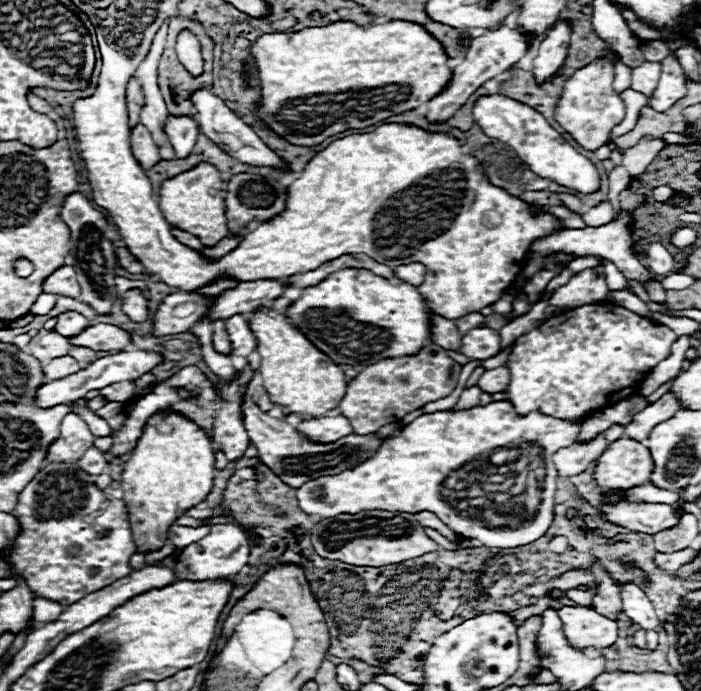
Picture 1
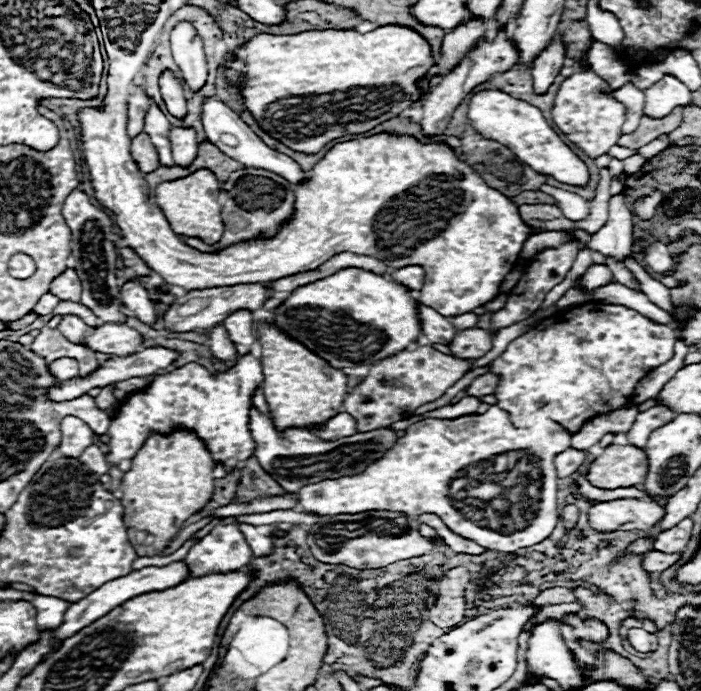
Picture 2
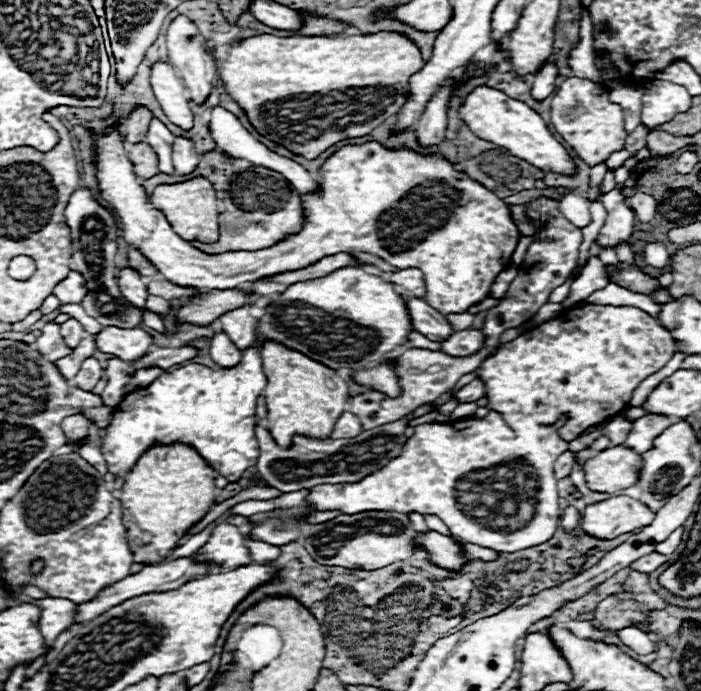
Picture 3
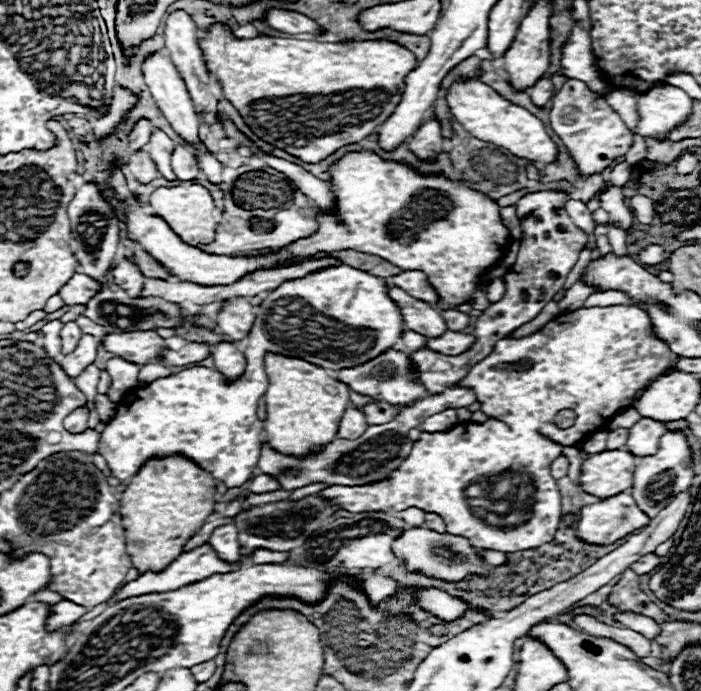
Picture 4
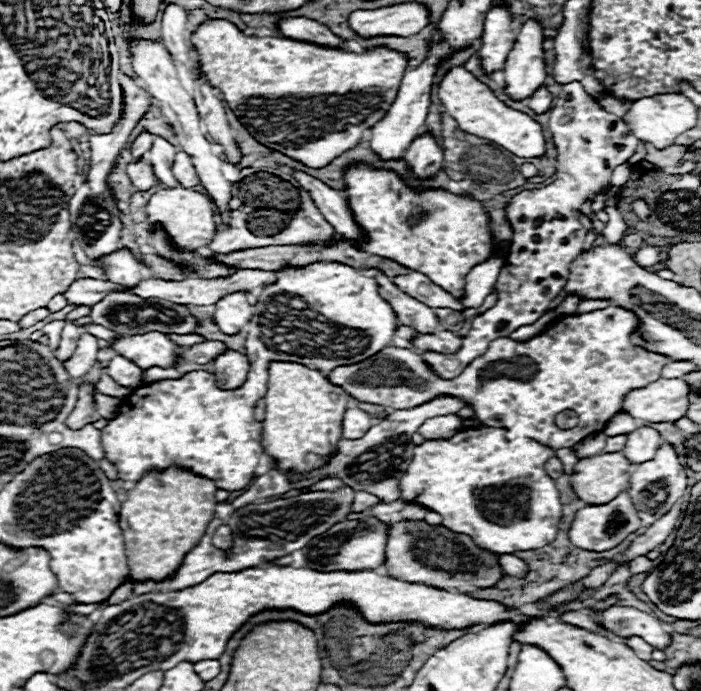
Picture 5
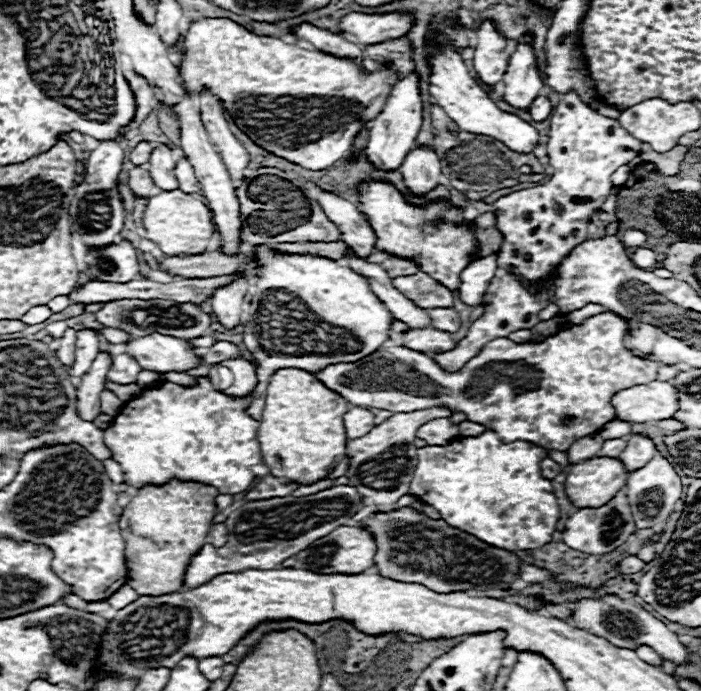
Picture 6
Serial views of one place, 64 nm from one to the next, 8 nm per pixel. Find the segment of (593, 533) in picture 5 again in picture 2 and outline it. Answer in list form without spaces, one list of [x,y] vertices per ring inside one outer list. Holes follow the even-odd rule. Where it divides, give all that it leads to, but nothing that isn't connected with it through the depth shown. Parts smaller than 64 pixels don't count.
[[[618,498],[590,506],[588,520],[598,532],[624,532],[624,530],[650,530],[660,518],[664,508],[650,500]]]

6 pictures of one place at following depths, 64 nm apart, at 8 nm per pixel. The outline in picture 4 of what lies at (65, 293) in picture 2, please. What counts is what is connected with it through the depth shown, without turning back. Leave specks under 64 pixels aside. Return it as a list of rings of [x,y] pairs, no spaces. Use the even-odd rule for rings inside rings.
[[[74,274],[68,280],[68,284],[58,292],[58,296],[62,296],[64,304],[74,306],[74,304],[86,304],[98,292],[100,292],[100,284],[96,280],[92,280],[86,274]]]

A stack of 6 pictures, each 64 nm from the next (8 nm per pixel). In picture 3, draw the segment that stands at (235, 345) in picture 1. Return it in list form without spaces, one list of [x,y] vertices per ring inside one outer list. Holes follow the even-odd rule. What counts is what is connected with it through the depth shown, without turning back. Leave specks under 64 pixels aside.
[[[250,304],[234,308],[218,318],[220,328],[230,336],[230,340],[240,348],[248,348],[254,342],[254,326],[256,318],[250,316]]]

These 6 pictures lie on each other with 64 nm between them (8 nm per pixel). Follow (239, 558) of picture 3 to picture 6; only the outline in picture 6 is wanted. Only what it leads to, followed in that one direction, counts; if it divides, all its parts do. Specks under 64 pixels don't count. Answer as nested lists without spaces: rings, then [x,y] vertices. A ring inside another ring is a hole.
[[[214,524],[210,526],[210,532],[208,532],[208,542],[216,548],[224,546],[226,544],[226,536],[228,536],[228,530],[224,524]]]

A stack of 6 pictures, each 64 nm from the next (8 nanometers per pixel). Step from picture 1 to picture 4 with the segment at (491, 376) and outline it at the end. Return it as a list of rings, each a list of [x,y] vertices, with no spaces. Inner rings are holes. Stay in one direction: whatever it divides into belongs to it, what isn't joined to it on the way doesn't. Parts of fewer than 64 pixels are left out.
[[[446,388],[446,392],[428,396],[410,408],[402,408],[398,412],[398,416],[386,424],[368,426],[368,430],[356,440],[336,438],[334,442],[330,442],[326,446],[326,450],[322,454],[318,454],[314,458],[306,458],[306,460],[298,460],[294,456],[282,456],[282,454],[274,452],[272,448],[268,448],[268,444],[264,442],[258,468],[264,474],[276,476],[284,490],[296,490],[300,486],[308,486],[314,482],[328,482],[328,484],[342,484],[342,486],[372,484],[372,482],[378,482],[378,480],[384,480],[386,476],[390,476],[390,472],[394,472],[394,468],[398,468],[398,464],[402,464],[402,460],[410,454],[412,442],[406,442],[406,434],[412,428],[418,428],[424,422],[424,418],[438,414],[442,410],[470,406],[474,402],[474,398],[476,396],[472,390]]]

